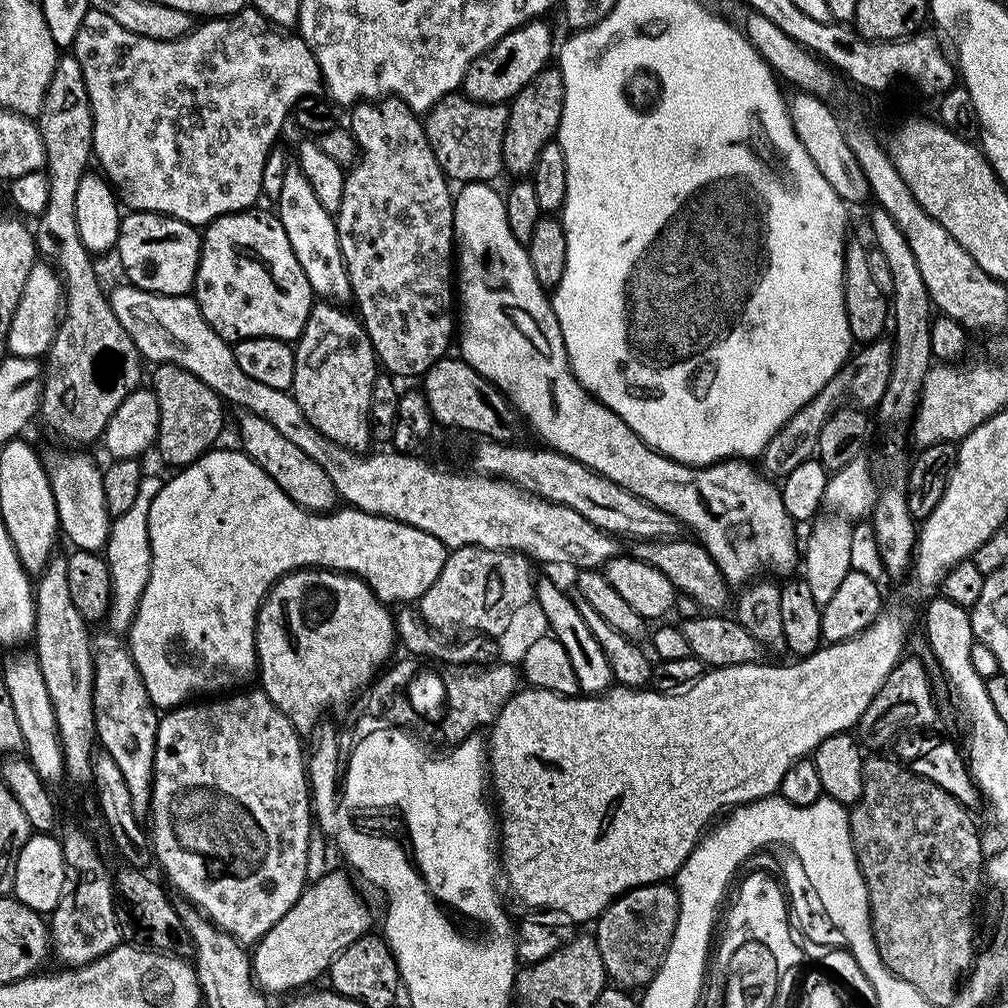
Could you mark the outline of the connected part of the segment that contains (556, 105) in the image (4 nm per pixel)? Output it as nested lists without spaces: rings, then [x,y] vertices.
[[[556,66],[545,68],[531,84],[525,86],[507,105],[506,115],[508,121],[504,127],[504,137],[502,138],[502,158],[504,159],[505,169],[509,173],[512,171],[513,177],[527,177],[536,169],[540,151],[546,144],[553,143],[556,129],[560,127],[560,112],[562,109],[564,109],[564,83],[562,82],[562,74],[559,67]]]

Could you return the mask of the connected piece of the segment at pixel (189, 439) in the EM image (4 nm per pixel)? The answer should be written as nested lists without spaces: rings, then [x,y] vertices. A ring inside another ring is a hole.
[[[156,364],[153,369],[150,387],[158,400],[158,434],[154,445],[155,451],[160,451],[161,458],[168,464],[176,464],[175,466],[193,464],[199,456],[203,456],[219,441],[216,439],[224,428],[225,401],[221,400],[217,392],[210,390],[210,386],[202,382],[202,378],[194,378],[194,374],[190,374],[190,370],[182,366]]]

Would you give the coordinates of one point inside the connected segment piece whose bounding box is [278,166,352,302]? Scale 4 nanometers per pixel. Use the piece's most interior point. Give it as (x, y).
(312, 230)

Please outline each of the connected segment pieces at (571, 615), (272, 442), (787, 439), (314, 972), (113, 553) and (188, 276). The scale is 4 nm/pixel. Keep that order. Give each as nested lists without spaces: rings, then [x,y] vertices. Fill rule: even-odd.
[[[536,580],[534,593],[535,607],[540,607],[544,620],[548,623],[547,631],[562,642],[570,663],[574,665],[574,675],[578,678],[578,686],[581,693],[586,696],[600,696],[603,692],[613,687],[612,671],[610,662],[606,662],[606,654],[602,654],[602,646],[598,646],[598,638],[590,634],[590,626],[586,626],[586,618],[578,614],[578,606],[575,599],[567,596],[552,580]]]
[[[244,412],[241,417],[239,447],[254,463],[262,466],[262,470],[266,470],[266,474],[270,474],[274,482],[278,482],[286,495],[307,512],[327,514],[337,507],[338,497],[334,482],[330,482],[326,470],[322,470],[322,466],[318,466],[318,462],[314,462],[310,454],[298,450],[294,442],[289,442],[283,434],[278,434],[274,426],[270,426],[270,422],[258,418],[254,413]]]
[[[888,338],[873,340],[871,344],[857,347],[851,353],[849,360],[836,371],[834,378],[806,402],[792,415],[786,423],[779,428],[770,438],[770,442],[765,446],[762,453],[763,471],[772,478],[782,478],[798,466],[798,462],[809,459],[816,452],[816,439],[826,426],[826,422],[831,418],[832,413],[836,412],[845,403],[844,400],[849,396],[851,403],[861,410],[879,409],[882,402],[882,394],[886,394],[888,379],[892,373],[892,352],[893,341]]]
[[[328,872],[321,880],[313,879],[298,902],[294,902],[294,906],[290,906],[290,910],[286,910],[286,914],[282,914],[276,925],[255,945],[256,952],[254,948],[251,953],[252,975],[265,993],[291,993],[303,989],[308,986],[303,984],[323,977],[335,956],[346,950],[350,942],[369,935],[372,912],[356,893],[353,877],[344,872]]]
[[[146,474],[142,478],[142,486],[138,486],[138,494],[130,510],[126,514],[115,517],[108,530],[108,542],[102,555],[108,562],[112,579],[112,603],[108,606],[107,623],[111,631],[117,634],[127,633],[132,624],[134,614],[138,610],[138,602],[142,598],[142,590],[146,590],[146,582],[150,582],[150,566],[152,551],[150,550],[150,502],[158,494],[161,477]]]
[[[129,211],[121,215],[114,256],[120,259],[123,279],[133,288],[159,296],[186,296],[196,282],[201,239],[197,225],[163,216],[161,212]]]

